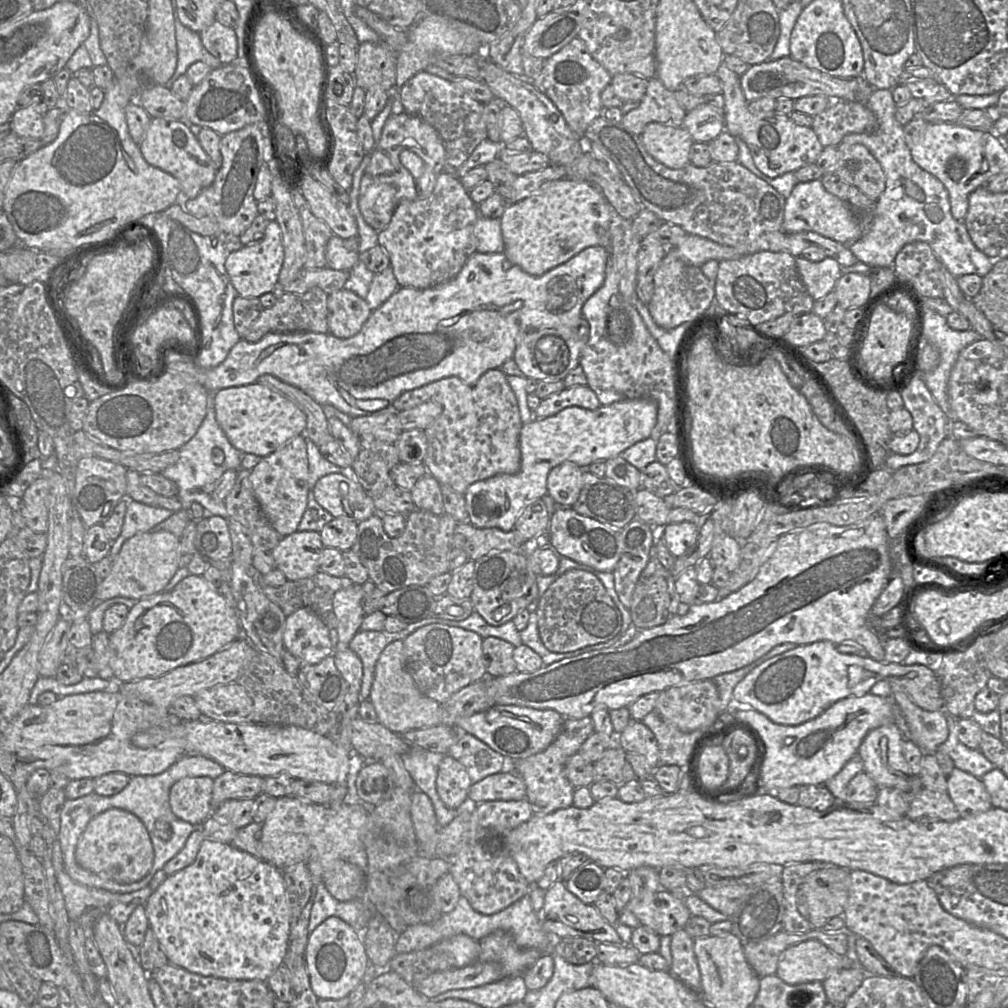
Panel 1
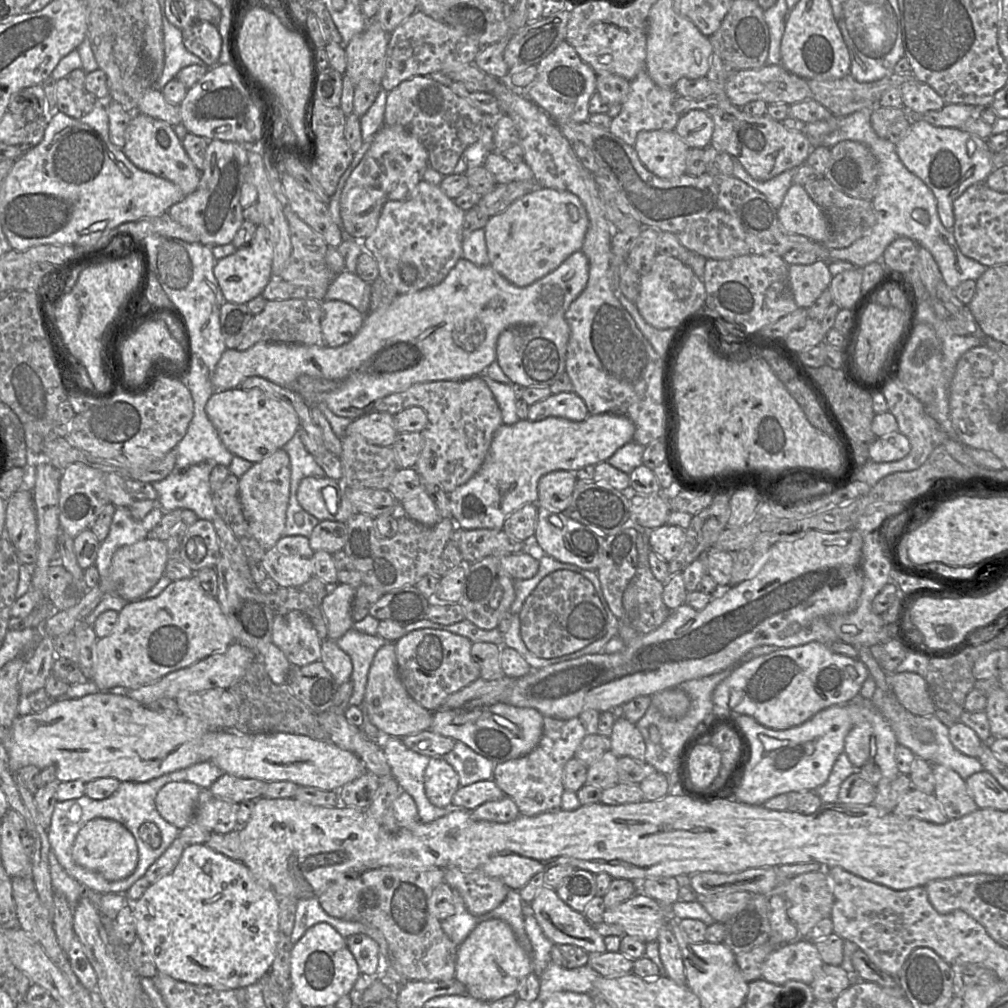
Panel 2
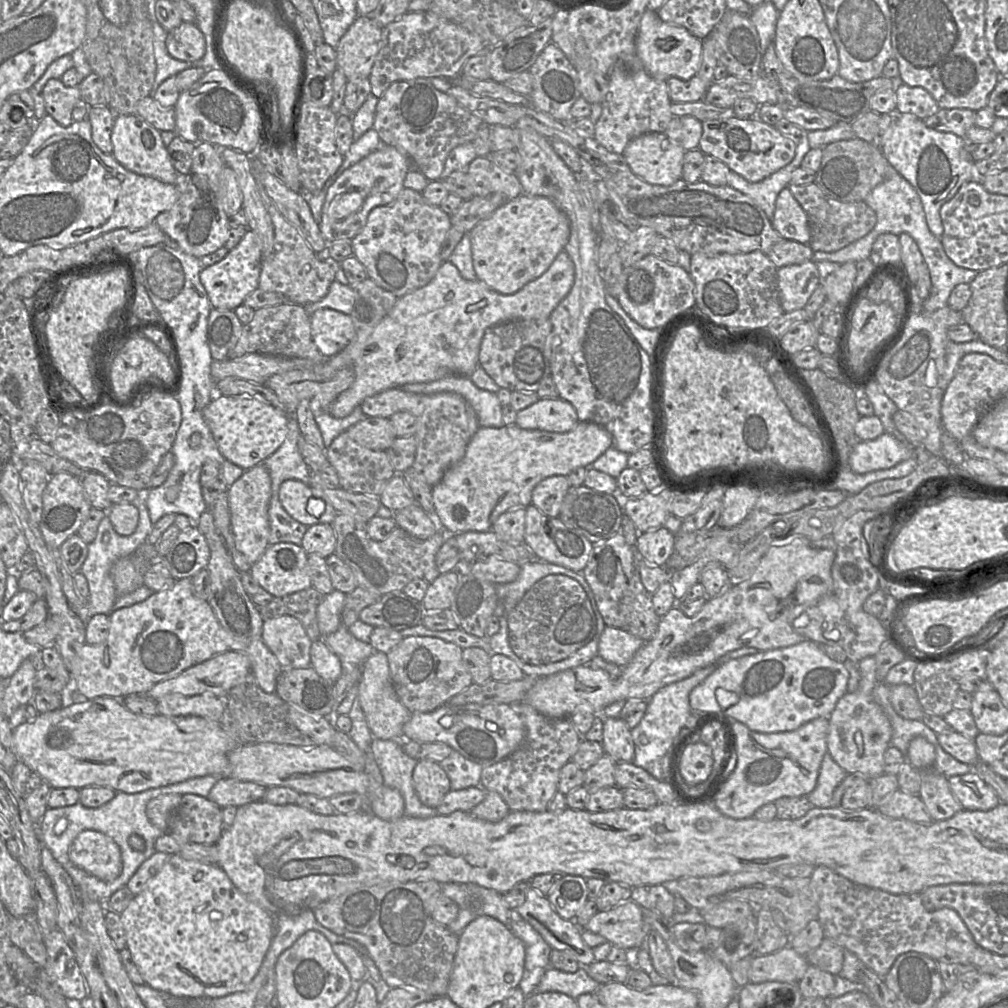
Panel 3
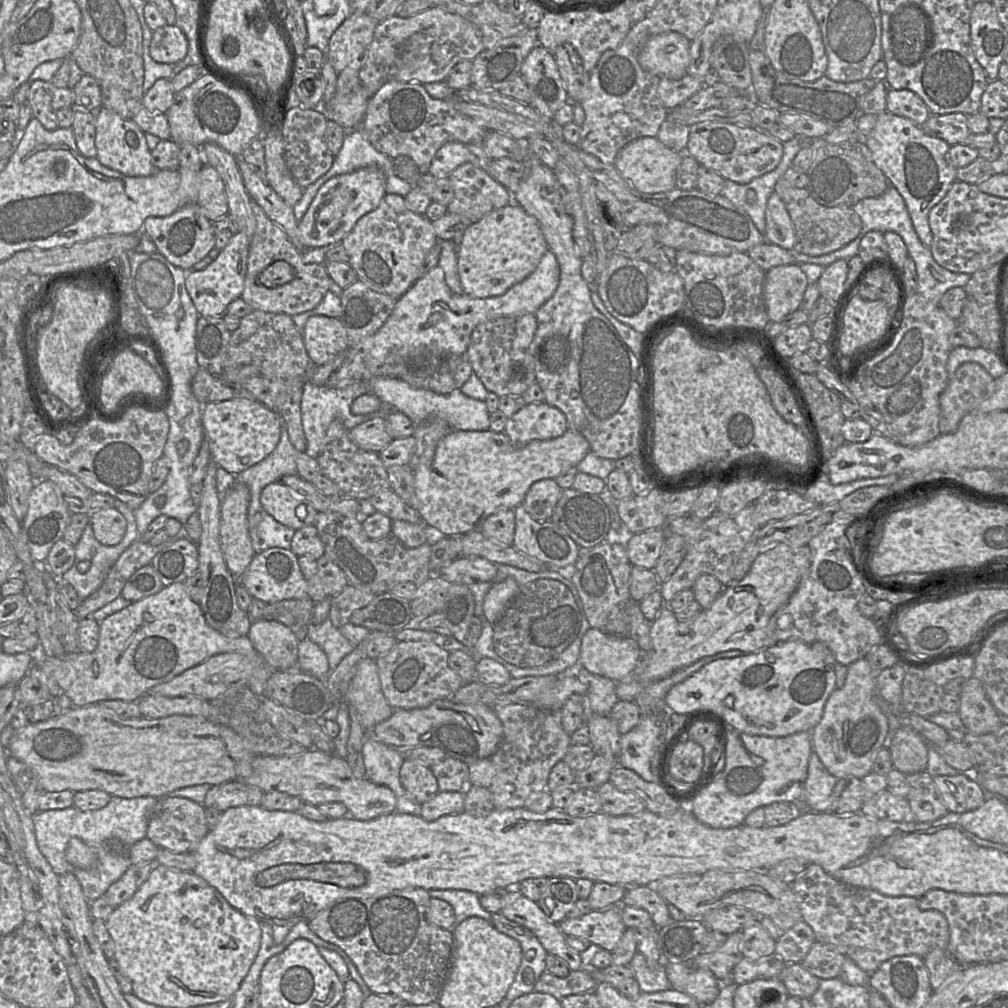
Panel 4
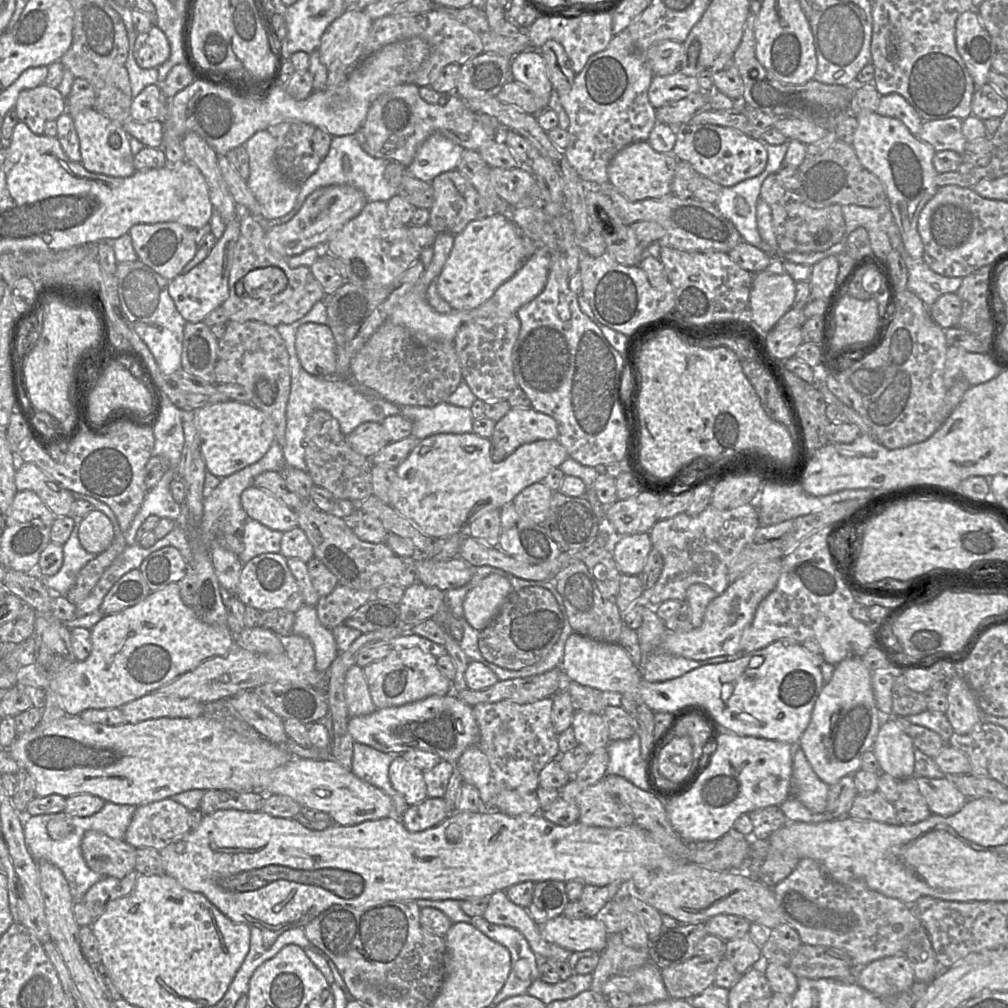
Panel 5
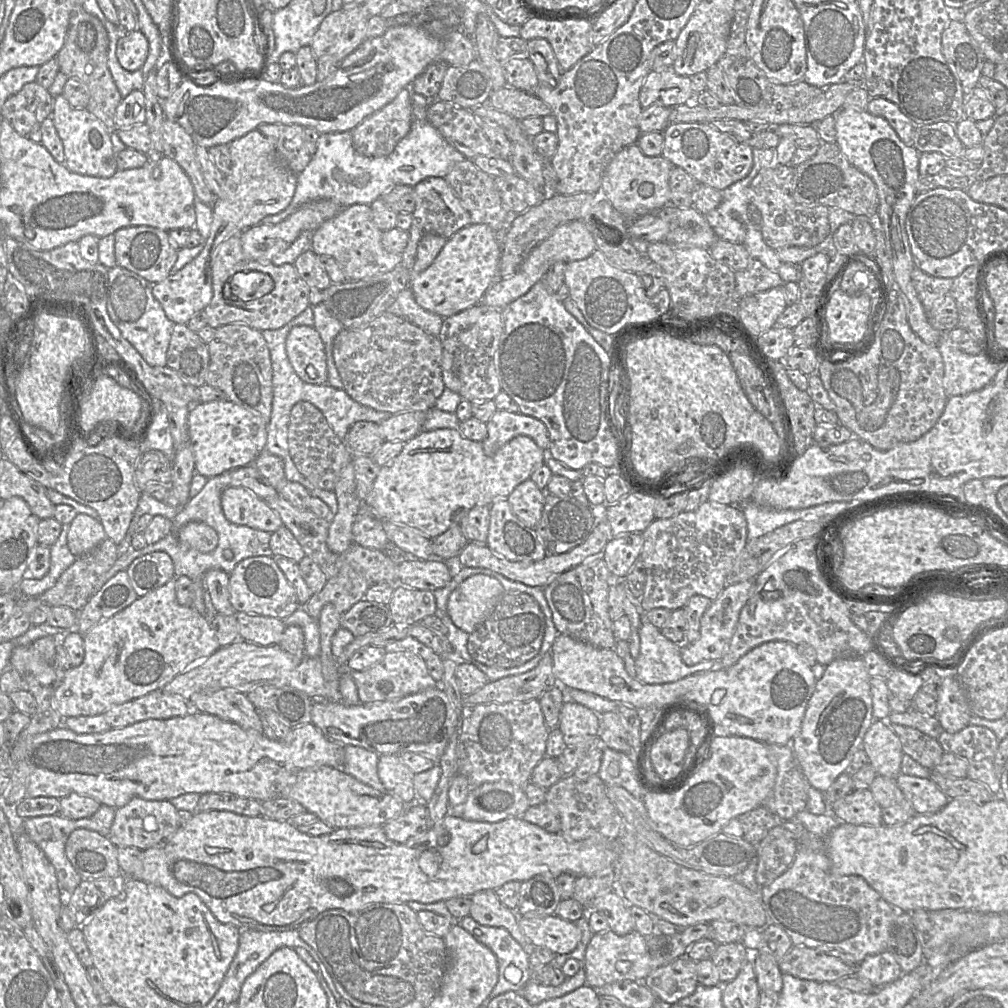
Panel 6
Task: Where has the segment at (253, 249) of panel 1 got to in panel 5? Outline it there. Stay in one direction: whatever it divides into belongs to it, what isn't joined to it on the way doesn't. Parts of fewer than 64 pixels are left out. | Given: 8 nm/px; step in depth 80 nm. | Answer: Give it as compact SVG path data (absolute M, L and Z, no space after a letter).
M224 238L217 240L207 257L192 268L188 273L181 274L169 280L167 290L178 312L187 323L197 323L204 320L211 312L219 308L229 297L227 273L227 246L235 242Z

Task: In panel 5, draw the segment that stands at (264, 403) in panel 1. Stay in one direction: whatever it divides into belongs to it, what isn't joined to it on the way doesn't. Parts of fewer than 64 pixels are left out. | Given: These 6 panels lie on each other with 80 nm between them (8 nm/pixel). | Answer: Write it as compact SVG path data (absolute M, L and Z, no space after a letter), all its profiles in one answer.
M247 402L209 404L194 412L206 470L217 477L224 478L254 464L267 453L275 439L275 425L270 415Z

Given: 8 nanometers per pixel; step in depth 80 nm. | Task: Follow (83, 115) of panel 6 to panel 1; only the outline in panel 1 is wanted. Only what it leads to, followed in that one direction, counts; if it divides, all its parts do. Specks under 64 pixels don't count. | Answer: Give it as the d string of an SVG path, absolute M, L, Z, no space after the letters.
M152 118L139 148L150 165L171 174L179 181L185 198L195 198L215 179L217 166L202 148L191 128L180 120Z

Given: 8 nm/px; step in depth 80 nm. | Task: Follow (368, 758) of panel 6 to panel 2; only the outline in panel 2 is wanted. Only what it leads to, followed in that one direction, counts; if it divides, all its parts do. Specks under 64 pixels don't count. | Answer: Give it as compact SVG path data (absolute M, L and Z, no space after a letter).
M382 737L381 748L392 776L402 790L413 798L421 822L432 822L451 811L450 807L432 805L425 794L424 773L430 757L410 750L402 739L396 737Z

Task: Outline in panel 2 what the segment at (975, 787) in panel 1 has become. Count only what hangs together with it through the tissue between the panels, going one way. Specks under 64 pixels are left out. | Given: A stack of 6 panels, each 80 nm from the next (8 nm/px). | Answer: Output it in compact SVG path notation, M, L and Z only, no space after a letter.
M934 764L932 772L935 780L933 795L949 820L961 818L978 809L968 793L965 780L959 774L948 767Z

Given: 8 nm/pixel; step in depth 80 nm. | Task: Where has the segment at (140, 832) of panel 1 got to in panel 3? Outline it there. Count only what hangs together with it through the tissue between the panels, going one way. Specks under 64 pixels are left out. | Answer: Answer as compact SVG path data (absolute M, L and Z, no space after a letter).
M95 830L80 832L70 845L68 856L74 865L104 881L116 879L122 871L119 846Z

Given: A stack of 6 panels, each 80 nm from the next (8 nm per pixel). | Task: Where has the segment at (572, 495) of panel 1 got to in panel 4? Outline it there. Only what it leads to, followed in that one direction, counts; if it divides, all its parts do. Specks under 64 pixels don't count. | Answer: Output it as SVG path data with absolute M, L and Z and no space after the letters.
M555 479L539 480L531 485L521 505L534 520L549 521L562 491Z

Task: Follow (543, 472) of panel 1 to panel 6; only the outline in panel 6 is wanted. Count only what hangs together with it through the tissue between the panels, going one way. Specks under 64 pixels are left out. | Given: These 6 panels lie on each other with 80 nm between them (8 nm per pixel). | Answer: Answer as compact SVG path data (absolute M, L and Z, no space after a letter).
M457 429L420 431L405 443L401 453L381 470L373 482L372 490L363 500L380 520L412 527L430 539L444 533L452 524L476 506L489 507L498 500L507 499L521 482L528 480L535 469L545 463L545 450L531 438L516 436L495 454L488 456L482 442L465 438Z

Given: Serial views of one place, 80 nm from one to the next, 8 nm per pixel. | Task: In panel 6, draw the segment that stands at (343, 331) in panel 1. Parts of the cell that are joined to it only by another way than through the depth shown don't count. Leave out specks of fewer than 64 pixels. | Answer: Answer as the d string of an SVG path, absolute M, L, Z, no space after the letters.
M296 326L286 339L286 353L296 374L306 383L327 383L325 345L316 329Z

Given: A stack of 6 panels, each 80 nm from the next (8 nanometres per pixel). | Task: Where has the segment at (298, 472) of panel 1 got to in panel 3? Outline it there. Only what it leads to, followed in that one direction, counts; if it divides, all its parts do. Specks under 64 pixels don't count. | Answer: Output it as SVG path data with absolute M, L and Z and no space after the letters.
M263 463L244 471L228 489L227 498L231 515L234 549L231 558L240 573L250 570L269 546L270 533L268 509L271 499L271 477Z

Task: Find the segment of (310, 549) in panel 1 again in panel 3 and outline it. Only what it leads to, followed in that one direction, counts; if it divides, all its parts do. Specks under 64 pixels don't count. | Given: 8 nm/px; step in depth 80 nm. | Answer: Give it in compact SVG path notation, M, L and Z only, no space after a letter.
M280 542L269 545L249 570L253 580L274 597L311 586L308 554L301 545Z

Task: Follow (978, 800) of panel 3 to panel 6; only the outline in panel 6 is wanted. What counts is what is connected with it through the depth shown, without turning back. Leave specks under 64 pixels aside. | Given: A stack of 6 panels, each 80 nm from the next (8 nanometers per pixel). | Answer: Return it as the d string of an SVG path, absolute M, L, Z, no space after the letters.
M900 773L895 778L895 782L917 815L937 812L950 801L950 798L929 778Z

